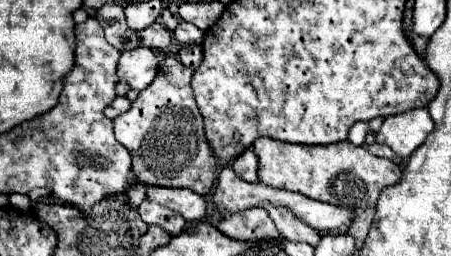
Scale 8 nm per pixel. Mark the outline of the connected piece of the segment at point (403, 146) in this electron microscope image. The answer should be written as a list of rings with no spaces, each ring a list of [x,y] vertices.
[[[425,107],[411,109],[387,117],[379,133],[375,133],[375,141],[391,147],[391,151],[397,153],[399,157],[409,159],[409,155],[427,139],[431,131],[433,131],[433,119],[429,111]]]

